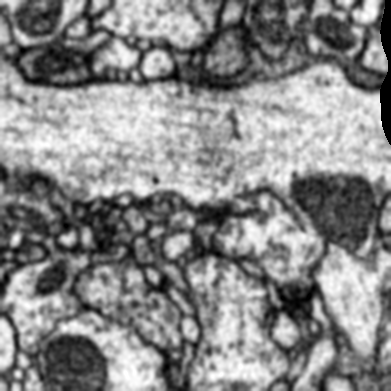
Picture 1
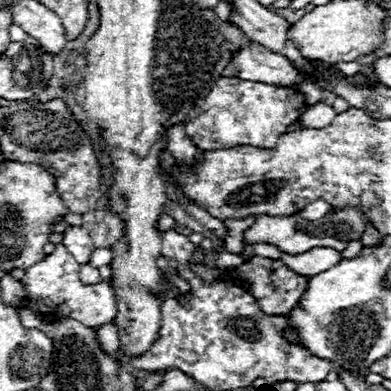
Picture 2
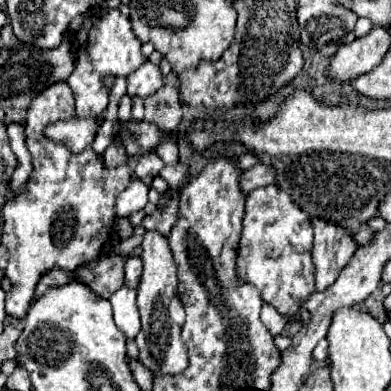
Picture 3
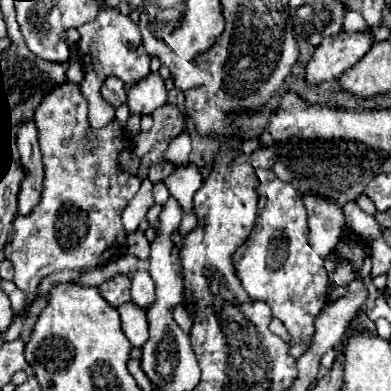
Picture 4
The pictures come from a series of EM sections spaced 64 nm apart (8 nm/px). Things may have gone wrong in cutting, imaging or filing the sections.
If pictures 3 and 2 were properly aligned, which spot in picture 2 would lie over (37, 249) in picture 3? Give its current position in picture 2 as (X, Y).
(254, 352)

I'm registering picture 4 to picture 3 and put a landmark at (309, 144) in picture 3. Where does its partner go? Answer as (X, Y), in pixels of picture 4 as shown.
(301, 133)

